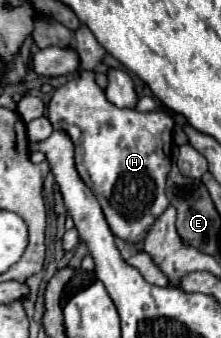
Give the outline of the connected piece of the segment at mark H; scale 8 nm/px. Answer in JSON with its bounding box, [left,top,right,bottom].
[48,71,174,245]

